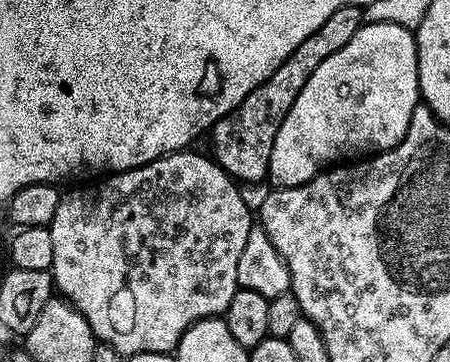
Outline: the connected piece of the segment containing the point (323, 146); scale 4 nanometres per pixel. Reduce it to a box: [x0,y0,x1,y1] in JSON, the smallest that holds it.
[268,21,421,187]

